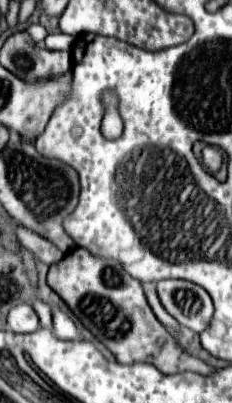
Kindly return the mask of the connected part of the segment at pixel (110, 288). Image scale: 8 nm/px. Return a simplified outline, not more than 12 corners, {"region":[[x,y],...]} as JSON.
{"region":[[76,247],[48,285],[118,363],[214,367],[180,347],[142,283]]}

